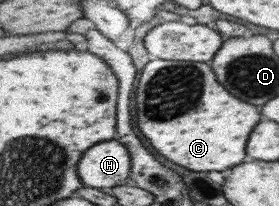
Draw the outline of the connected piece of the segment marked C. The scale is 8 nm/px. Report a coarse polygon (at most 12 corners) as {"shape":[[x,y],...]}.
{"shape":[[155,58],[138,127],[192,171],[244,163],[262,109],[210,63]]}

